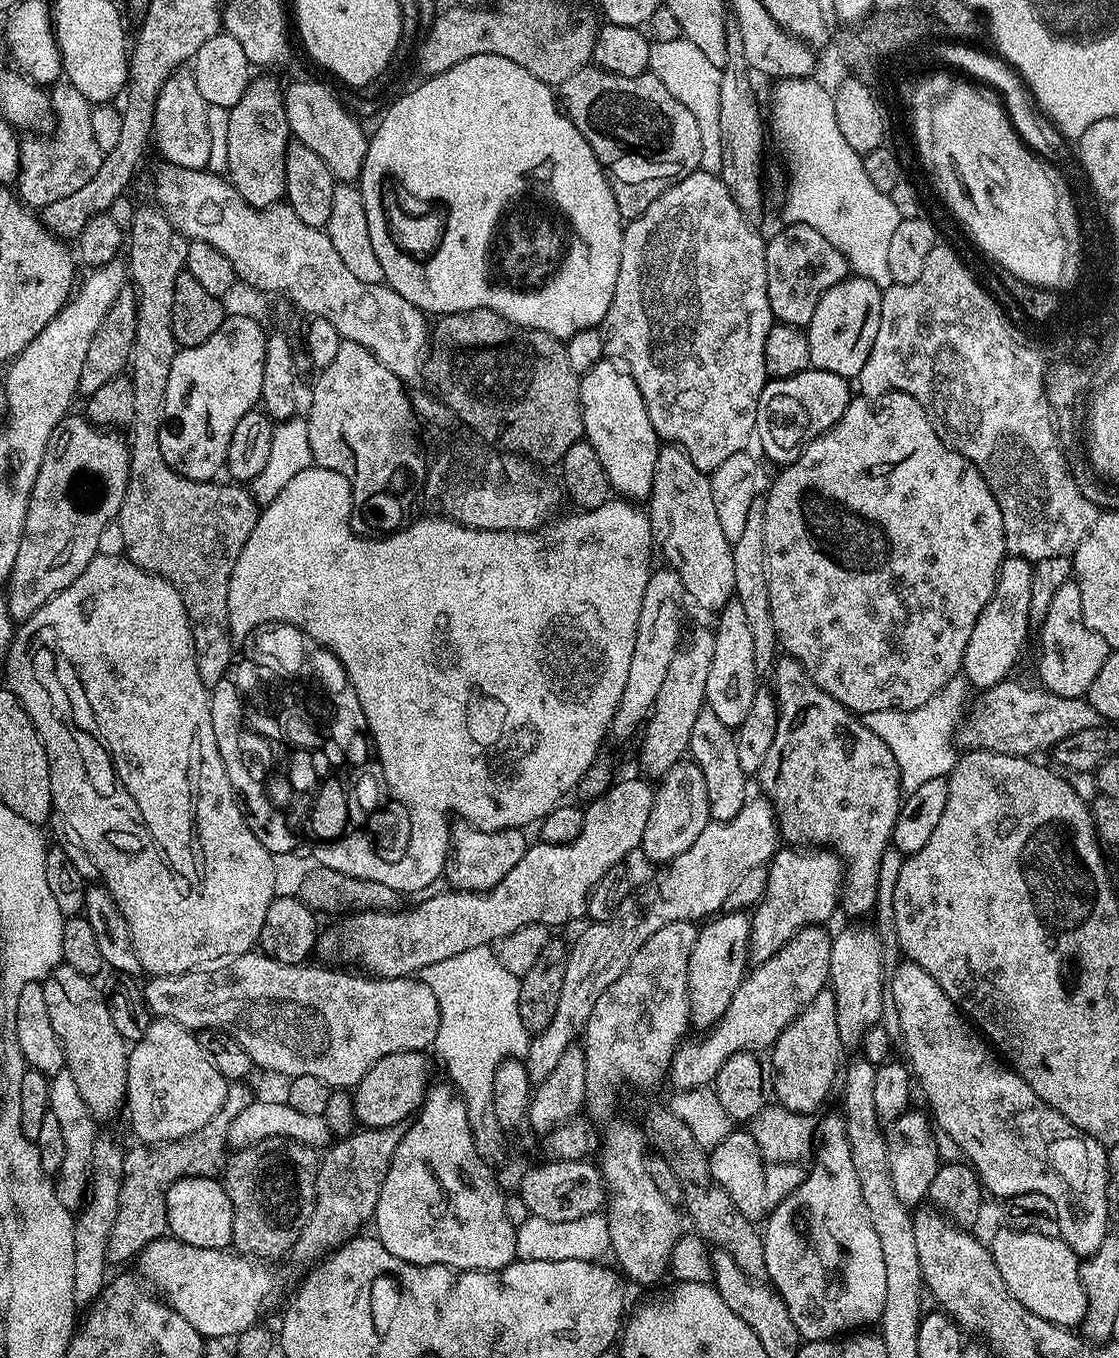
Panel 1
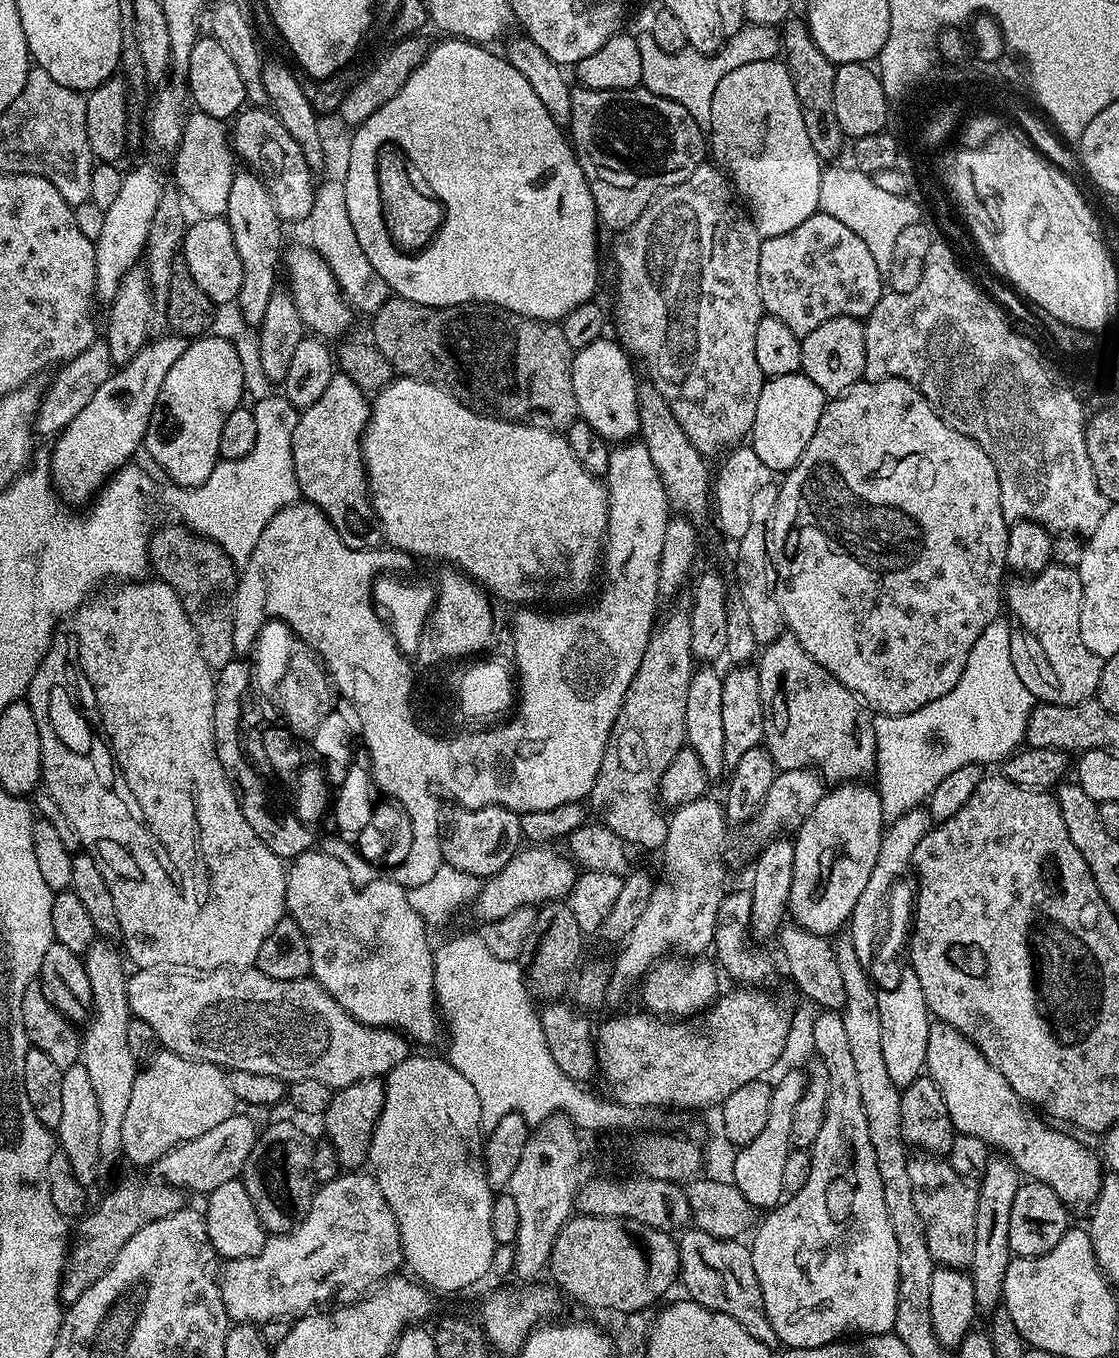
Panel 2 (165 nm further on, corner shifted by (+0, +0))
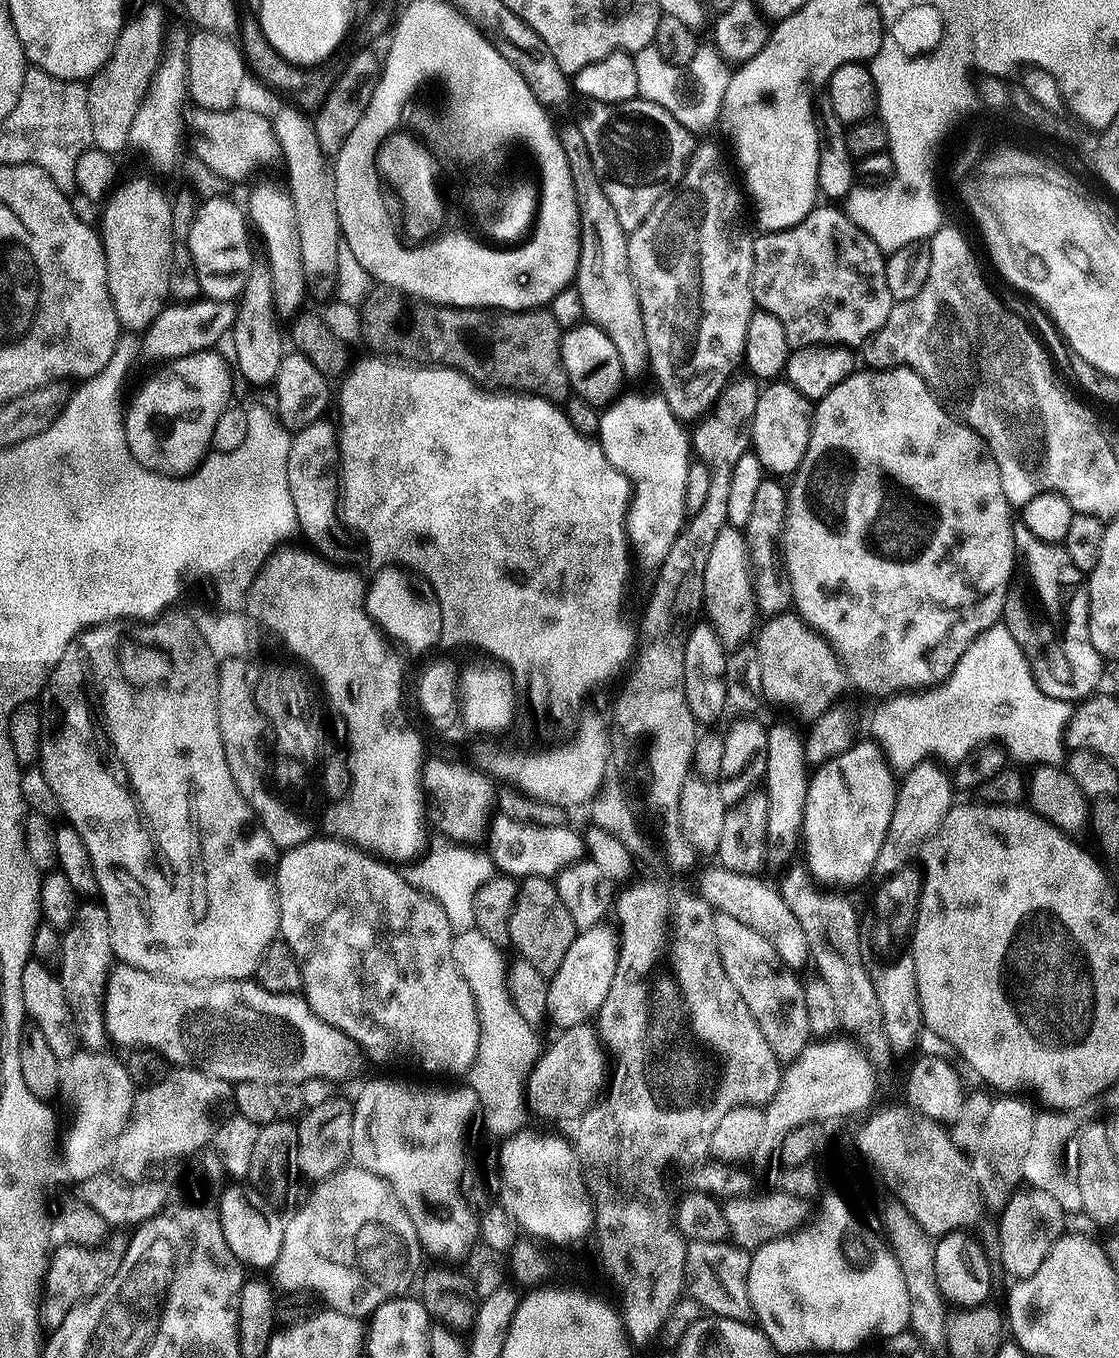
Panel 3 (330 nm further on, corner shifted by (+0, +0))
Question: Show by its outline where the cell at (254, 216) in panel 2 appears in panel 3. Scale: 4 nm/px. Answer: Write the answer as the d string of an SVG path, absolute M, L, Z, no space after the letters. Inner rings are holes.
M253 263L244 291L238 297L235 326L230 335L237 347L237 373L240 372L241 376L254 386L269 387L275 381L281 358L286 354L284 334L282 328L280 332L277 321L279 322L279 319L270 282L270 270L267 263Z

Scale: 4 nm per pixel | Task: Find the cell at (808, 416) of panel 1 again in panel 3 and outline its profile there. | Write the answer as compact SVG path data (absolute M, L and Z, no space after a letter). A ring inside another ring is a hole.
M768 382L760 388L758 406L752 419L750 448L756 453L758 462L762 462L765 473L776 478L788 478L795 473L808 449L812 413L809 401L787 382Z

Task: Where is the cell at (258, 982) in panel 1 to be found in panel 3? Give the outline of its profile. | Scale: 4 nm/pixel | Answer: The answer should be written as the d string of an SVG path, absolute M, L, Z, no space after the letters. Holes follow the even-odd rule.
M119 962L113 963L112 970L108 974L108 982L104 987L104 1029L108 1032L108 1039L114 1045L132 1044L128 1046L139 1046L150 1048L153 1052L160 1052L173 1065L181 1068L197 1068L207 1076L217 1076L219 1080L239 1082L241 1080L253 1080L254 1082L274 1082L275 1084L298 1084L301 1085L310 1078L322 1078L339 1082L344 1080L352 1072L356 1064L358 1049L353 1040L342 1030L322 1022L314 1010L310 1010L307 1000L303 995L293 994L290 996L274 994L266 990L255 979L246 980L218 980L206 984L180 984L177 980L161 980L158 976L151 976L148 972L138 970L129 964Z

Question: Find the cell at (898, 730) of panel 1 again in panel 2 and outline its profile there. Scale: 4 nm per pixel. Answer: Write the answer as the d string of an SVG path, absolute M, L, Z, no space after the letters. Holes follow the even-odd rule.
M997 618L978 634L978 642L974 642L974 650L970 650L970 658L966 658L966 666L962 670L962 678L950 690L950 694L942 694L934 702L922 706L922 710L914 710L901 716L875 717L876 721L876 771L874 787L880 795L882 814L885 821L891 822L902 818L911 808L919 808L928 799L928 795L954 770L962 766L978 764L999 765L1008 759L1025 743L1024 735L1028 719L1034 707L1034 697L1030 690L1022 684L1011 661L1011 636L1014 631L1004 618Z

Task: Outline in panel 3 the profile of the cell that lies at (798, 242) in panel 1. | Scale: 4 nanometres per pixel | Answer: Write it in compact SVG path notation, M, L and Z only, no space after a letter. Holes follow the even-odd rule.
M817 206L813 208L810 214L806 214L806 218L802 218L802 222L798 222L792 228L787 228L781 232L764 232L757 235L752 241L752 249L754 250L754 270L752 271L752 298L755 307L761 312L769 312L774 314L774 318L778 318L778 322L782 322L782 330L786 330L786 342L789 349L809 348L815 344L830 344L833 346L843 346L849 350L859 349L868 343L872 336L886 322L886 318L890 318L890 310L894 303L890 294L890 286L886 286L886 266L884 265L886 256L880 251L880 247L868 237L864 231L855 222L848 217L847 211L838 209L836 206Z

